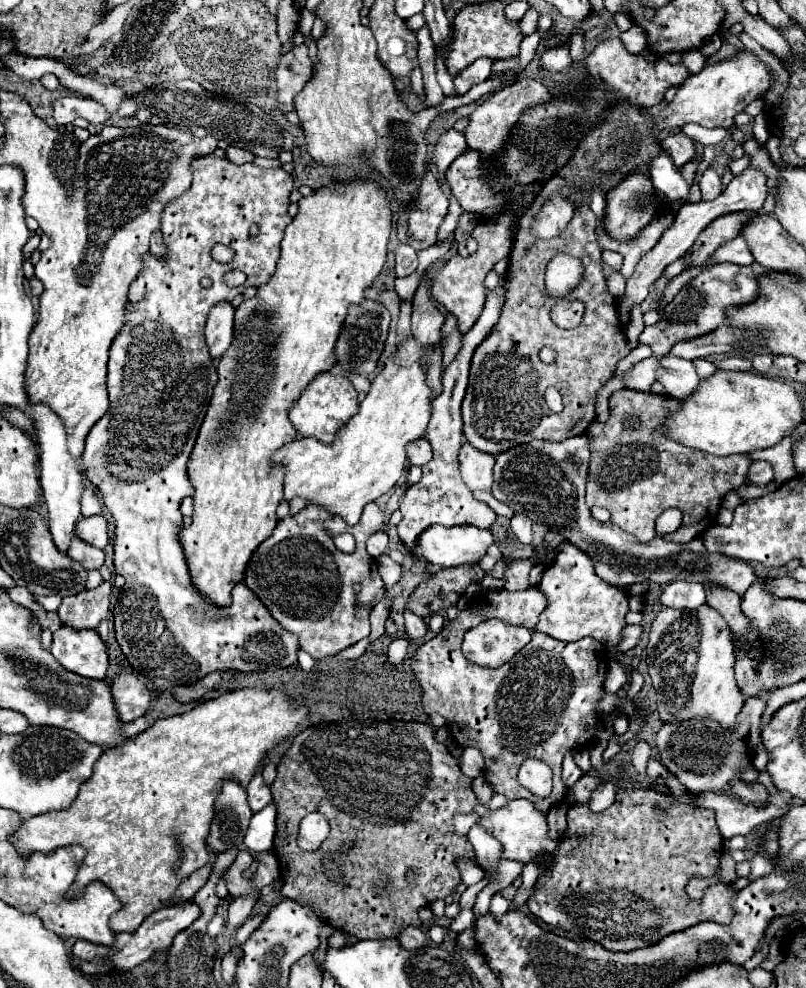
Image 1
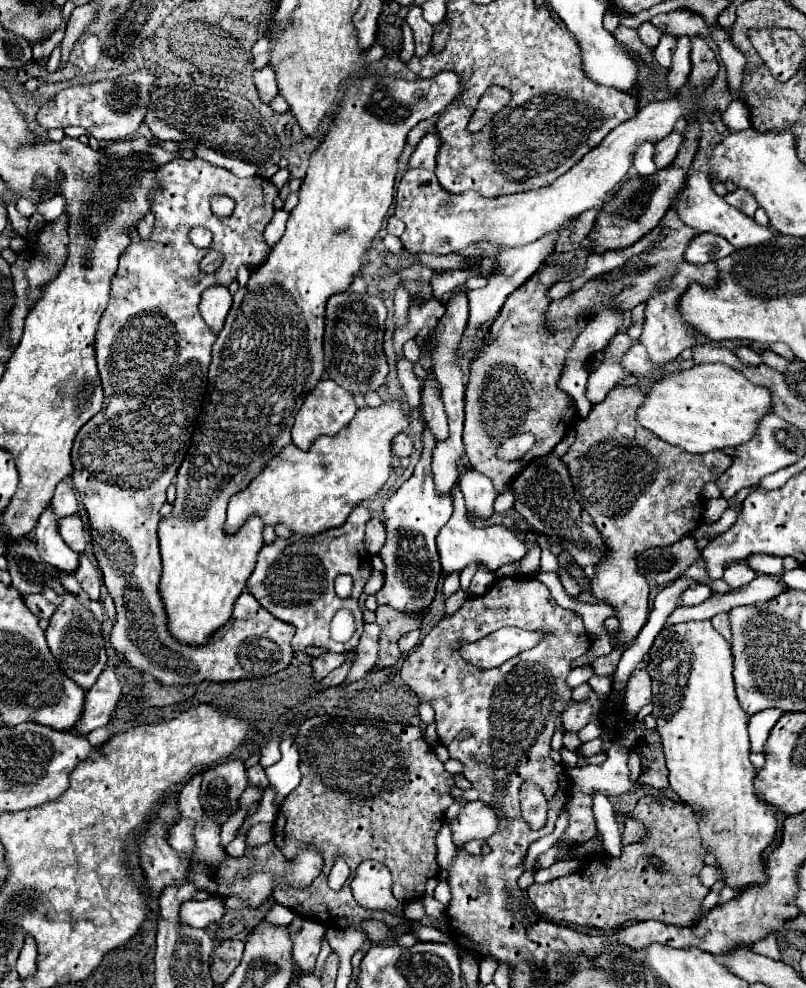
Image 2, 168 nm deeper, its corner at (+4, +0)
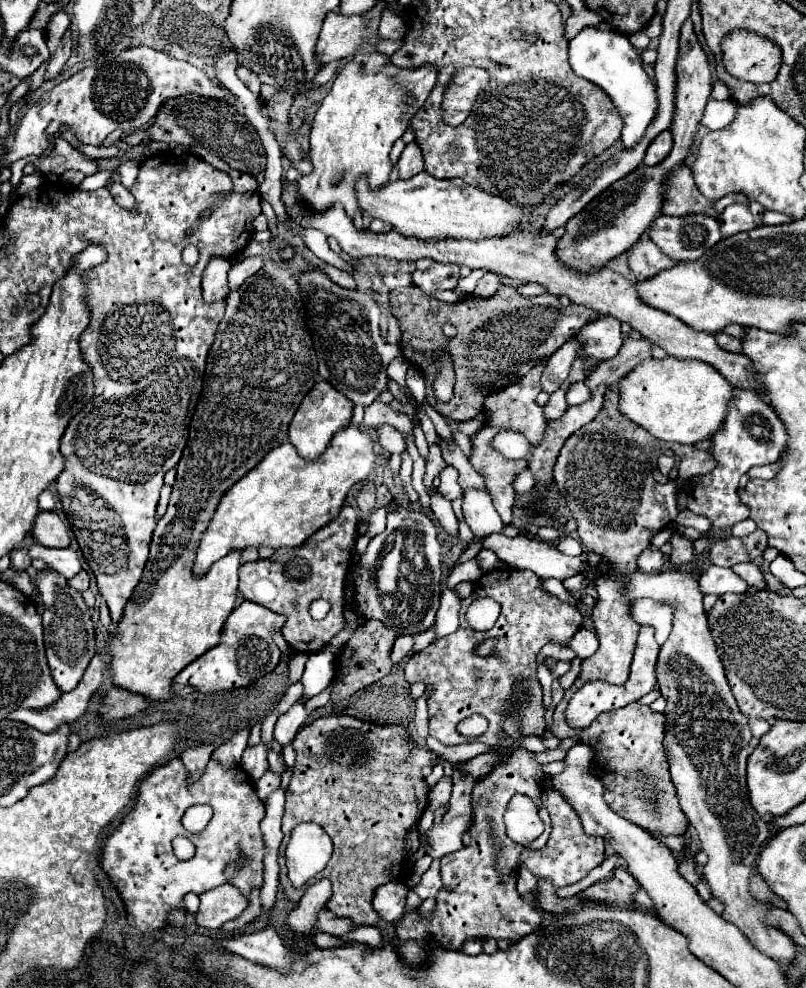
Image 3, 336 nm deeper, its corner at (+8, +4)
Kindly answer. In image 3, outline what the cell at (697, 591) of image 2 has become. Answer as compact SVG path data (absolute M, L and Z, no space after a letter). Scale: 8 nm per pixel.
M711 565L699 579L701 591L703 595L707 593L715 593L715 595L723 595L723 593L745 593L749 589L749 585L735 575L731 569L723 569L723 567L715 567Z

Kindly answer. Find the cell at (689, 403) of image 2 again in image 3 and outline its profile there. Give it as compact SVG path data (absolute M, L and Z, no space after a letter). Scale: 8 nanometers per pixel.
M649 357L619 381L619 411L653 437L683 445L709 439L723 425L731 399L731 383L721 373L715 373L711 365L697 359Z

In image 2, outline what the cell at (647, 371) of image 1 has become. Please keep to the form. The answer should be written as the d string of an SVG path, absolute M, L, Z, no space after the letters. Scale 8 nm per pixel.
M621 331L603 349L603 361L595 371L589 373L587 381L587 397L593 405L601 403L613 387L617 387L623 379L629 377L627 369L621 365L621 357L627 353L631 345L633 339L625 331Z

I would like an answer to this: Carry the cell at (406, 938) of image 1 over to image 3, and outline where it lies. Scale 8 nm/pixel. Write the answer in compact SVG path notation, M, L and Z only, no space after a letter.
M323 909L323 911L317 913L315 927L323 933L329 933L329 935L343 935L343 933L349 933L355 925L349 919L335 917L329 909Z

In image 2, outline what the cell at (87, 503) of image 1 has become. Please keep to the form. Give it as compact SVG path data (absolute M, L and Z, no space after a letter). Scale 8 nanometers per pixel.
M63 479L57 489L55 489L55 495L51 499L51 505L55 509L55 513L59 517L65 517L65 515L73 515L79 511L79 493L75 489L75 485L69 481L69 479Z

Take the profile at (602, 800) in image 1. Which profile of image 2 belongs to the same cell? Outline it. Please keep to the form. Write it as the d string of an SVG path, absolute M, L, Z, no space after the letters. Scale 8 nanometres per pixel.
M571 793L569 805L569 827L565 831L565 841L585 843L597 835L593 819L593 797L587 793Z

